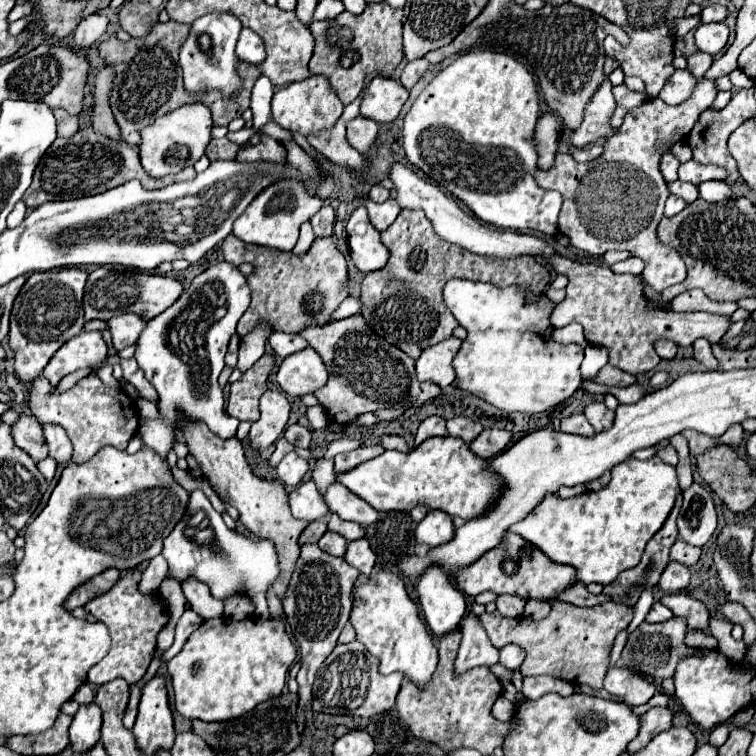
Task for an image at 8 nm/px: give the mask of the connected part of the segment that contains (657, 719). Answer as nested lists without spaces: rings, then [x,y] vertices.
[[[654,707],[654,709],[646,711],[640,717],[640,731],[638,731],[638,735],[628,743],[628,751],[630,753],[640,751],[642,747],[648,745],[648,741],[656,733],[662,733],[662,731],[666,731],[670,727],[672,727],[672,713],[666,707]]]

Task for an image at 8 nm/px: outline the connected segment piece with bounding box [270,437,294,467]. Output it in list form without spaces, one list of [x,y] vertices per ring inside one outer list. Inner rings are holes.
[[[280,437],[278,441],[276,441],[276,451],[272,453],[272,457],[270,457],[270,463],[272,463],[272,467],[276,467],[278,465],[278,461],[286,455],[286,453],[290,453],[294,449],[294,445],[292,443],[288,443],[284,437]]]

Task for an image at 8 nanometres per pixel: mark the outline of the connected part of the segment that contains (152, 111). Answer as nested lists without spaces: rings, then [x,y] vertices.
[[[168,21],[168,23],[156,23],[152,27],[152,31],[148,31],[148,35],[140,37],[140,39],[130,39],[130,41],[118,41],[114,35],[102,39],[96,49],[100,59],[114,67],[114,83],[112,83],[112,91],[110,91],[110,107],[116,119],[116,125],[122,131],[122,137],[130,143],[130,145],[138,145],[140,143],[140,131],[152,123],[154,119],[186,105],[186,103],[204,103],[208,105],[214,114],[212,121],[214,126],[227,127],[228,123],[236,117],[242,115],[244,109],[248,109],[250,105],[250,89],[252,89],[252,81],[256,81],[260,77],[260,69],[256,65],[248,65],[240,61],[240,77],[244,79],[244,87],[240,89],[240,93],[236,93],[232,99],[224,99],[224,95],[220,95],[220,91],[212,93],[204,93],[204,95],[188,95],[188,91],[184,91],[184,83],[180,83],[180,65],[178,65],[178,49],[184,43],[184,39],[188,37],[188,25],[176,23],[176,21]]]

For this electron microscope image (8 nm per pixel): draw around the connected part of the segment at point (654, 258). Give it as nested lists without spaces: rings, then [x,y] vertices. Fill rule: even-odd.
[[[702,79],[692,95],[680,105],[666,105],[662,99],[646,99],[634,111],[628,111],[616,135],[604,141],[604,153],[592,163],[576,163],[568,153],[556,153],[554,165],[548,171],[538,169],[534,179],[542,189],[562,193],[564,203],[558,218],[558,229],[570,239],[570,245],[588,253],[604,255],[606,251],[630,251],[644,261],[644,281],[654,291],[680,283],[686,277],[684,261],[676,249],[660,243],[656,227],[662,219],[664,203],[670,195],[660,173],[660,157],[676,141],[688,137],[700,113],[716,97],[714,81]],[[658,143],[662,147],[658,147]]]

